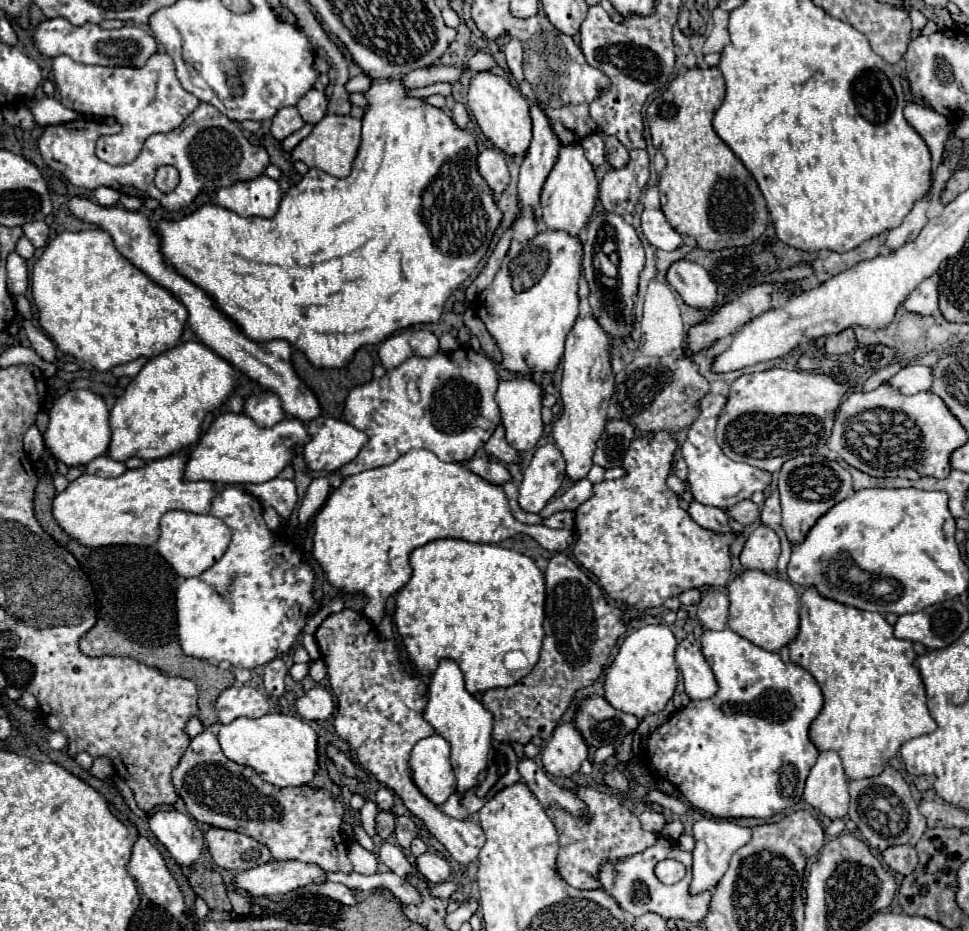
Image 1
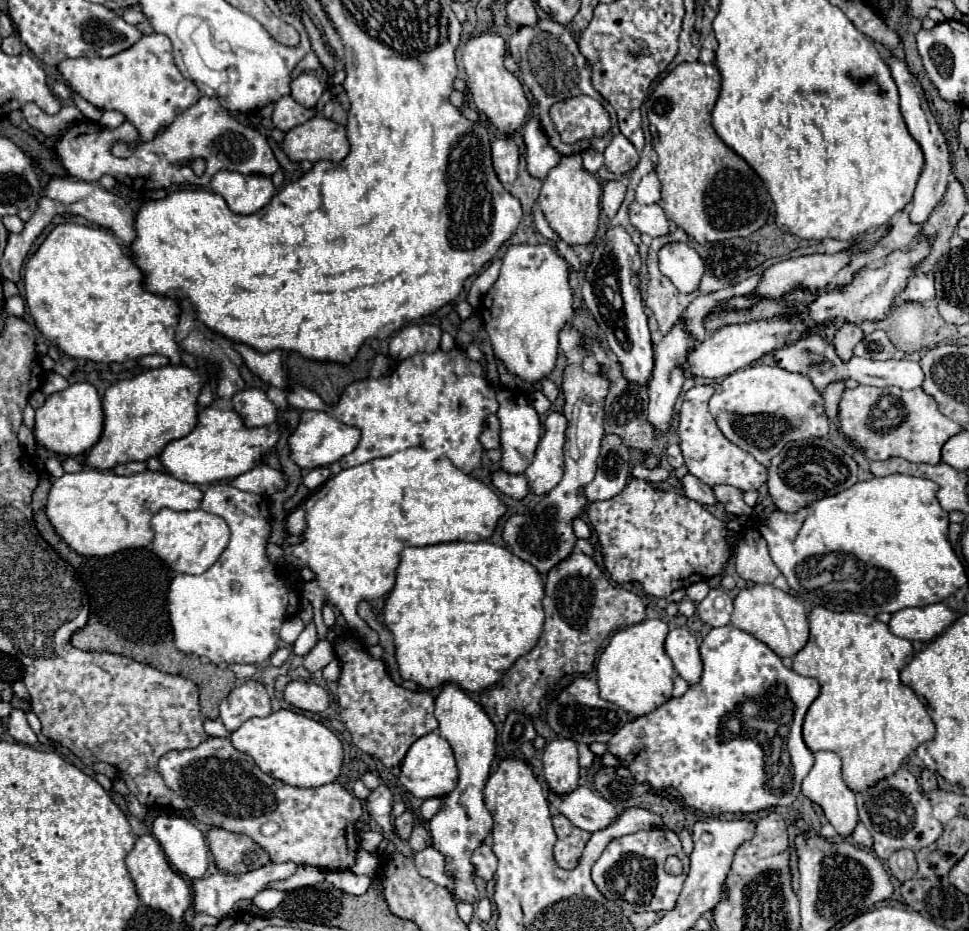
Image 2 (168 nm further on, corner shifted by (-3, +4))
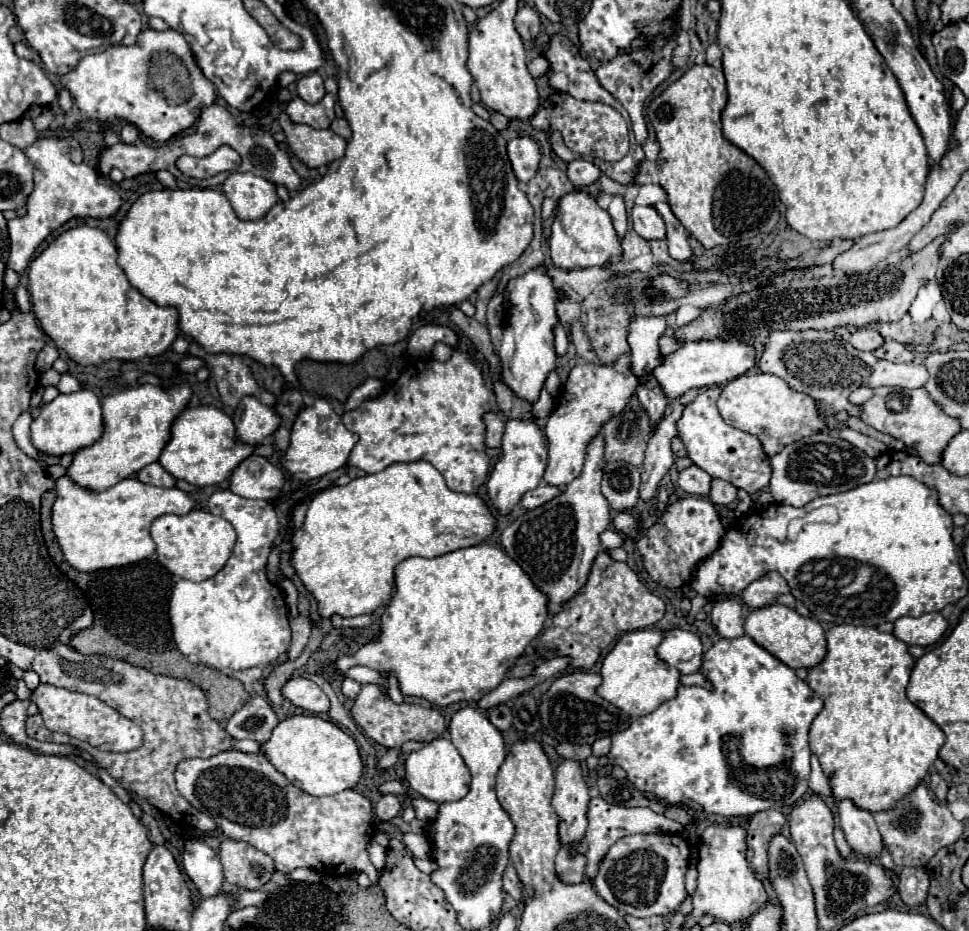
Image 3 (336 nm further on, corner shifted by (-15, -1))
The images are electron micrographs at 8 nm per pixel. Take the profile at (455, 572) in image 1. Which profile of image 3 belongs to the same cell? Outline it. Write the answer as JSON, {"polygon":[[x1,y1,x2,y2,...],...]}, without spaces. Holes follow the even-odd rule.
{"polygon":[[486,542,478,544,478,546,470,546,470,548,460,548,460,550,454,550,454,552,436,556,436,558,430,558,430,560,428,558,408,558,408,560,400,562,394,568,394,580,396,580,396,594,392,596,390,604,386,606,386,610,384,610,384,614,380,618,380,632,378,632,378,636,372,638,368,644,364,644,358,652,354,652,350,656,344,656,344,658,338,658,336,660,336,668,340,672,346,672,352,666,368,666,368,668,372,668,376,672,394,674,396,680,398,680,400,692,404,696,424,698,424,700,432,702,438,708,446,708,446,706,450,706,454,702,478,702,484,694,492,692,504,680,506,672,514,666,514,662,524,654,528,644,542,632,544,622,548,618,548,608,546,608,548,598,546,598,546,594,542,594,540,590,534,588,534,584,526,576,526,572,502,548,490,546]]}

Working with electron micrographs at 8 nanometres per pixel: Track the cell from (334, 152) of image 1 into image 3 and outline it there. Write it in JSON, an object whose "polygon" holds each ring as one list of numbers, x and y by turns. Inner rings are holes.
{"polygon":[[280,120,286,134,290,152,310,168,330,164,344,156,346,140,332,130,308,128,308,124,292,124,292,120]]}

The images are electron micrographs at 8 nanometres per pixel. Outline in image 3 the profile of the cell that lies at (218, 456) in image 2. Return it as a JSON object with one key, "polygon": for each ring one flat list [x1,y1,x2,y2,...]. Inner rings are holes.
{"polygon":[[212,406,184,408,170,426,170,440,166,442,158,462,160,466,178,480,186,480,194,486,220,484,234,468,254,452,254,446,246,446,236,440,236,428,228,414]]}

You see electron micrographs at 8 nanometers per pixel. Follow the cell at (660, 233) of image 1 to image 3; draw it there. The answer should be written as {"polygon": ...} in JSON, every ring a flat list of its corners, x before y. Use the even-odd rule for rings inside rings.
{"polygon":[[634,206,632,222,636,234,640,234,644,240,662,240,666,236,664,220,652,206]]}

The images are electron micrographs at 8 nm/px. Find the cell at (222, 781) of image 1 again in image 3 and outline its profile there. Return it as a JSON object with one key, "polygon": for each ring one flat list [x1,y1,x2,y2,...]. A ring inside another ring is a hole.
{"polygon":[[226,750,212,758,184,760,176,768,176,784,180,794,200,812,208,814,222,832,232,840,242,840,252,844,256,850,268,854,276,870,292,872,296,868,312,868,328,874,352,874,366,872,372,884,378,882,378,872,372,866,366,846,370,842,372,828,372,804,368,798,354,790,344,790,334,796,310,796,304,790,290,784,290,780,278,772,264,754,244,754,238,750]]}

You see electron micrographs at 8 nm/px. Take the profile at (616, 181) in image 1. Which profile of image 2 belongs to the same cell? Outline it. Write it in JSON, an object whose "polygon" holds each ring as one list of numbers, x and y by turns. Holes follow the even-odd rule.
{"polygon":[[608,181,602,193,602,209,606,217,614,217,626,195,626,185,622,181]]}

